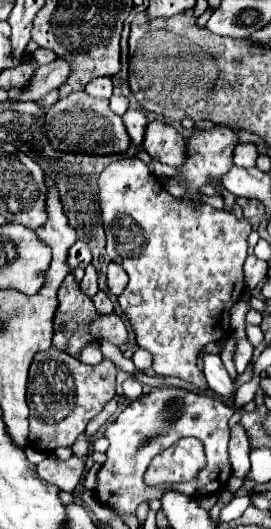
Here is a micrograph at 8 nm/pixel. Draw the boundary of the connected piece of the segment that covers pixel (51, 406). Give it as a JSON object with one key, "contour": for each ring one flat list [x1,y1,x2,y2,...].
{"contour":[[54,347,36,353,36,359,28,371,28,391,26,403,30,407,30,445,38,451,52,451,56,447,70,447,76,437,86,429,86,423,100,413,100,409,112,399,116,391,116,367,112,361,104,359,100,365,90,367,74,359,64,351,56,351]]}

